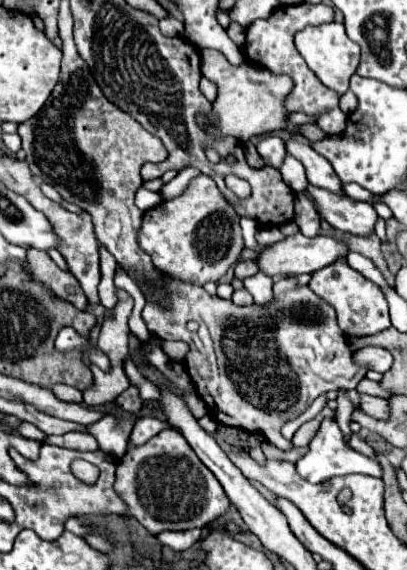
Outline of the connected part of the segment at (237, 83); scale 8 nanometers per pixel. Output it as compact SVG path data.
M202 49L202 75L218 85L218 97L212 103L208 115L198 115L198 125L210 137L234 137L238 141L248 141L254 135L270 133L286 127L284 97L292 91L292 79L284 75L274 75L262 67L242 63L238 67L230 65L222 53L216 49Z

